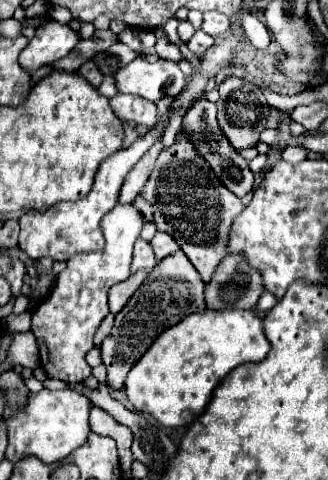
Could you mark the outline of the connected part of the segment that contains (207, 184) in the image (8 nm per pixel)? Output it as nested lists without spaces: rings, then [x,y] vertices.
[[[178,138],[172,148],[160,152],[152,176],[132,204],[146,220],[152,220],[154,216],[158,230],[176,238],[206,284],[210,284],[220,260],[228,256],[228,238],[234,216],[246,208],[236,194],[216,180],[216,174],[208,164],[196,156],[196,148],[192,148],[188,140],[180,142]]]

